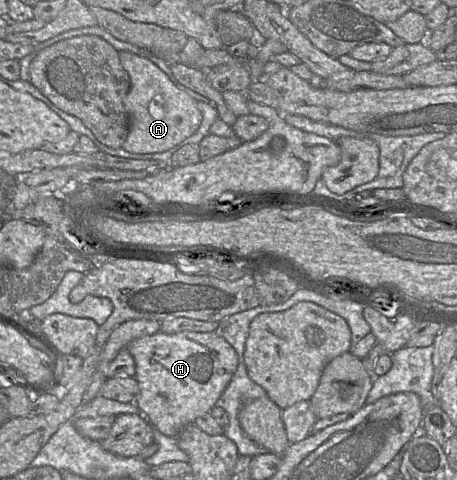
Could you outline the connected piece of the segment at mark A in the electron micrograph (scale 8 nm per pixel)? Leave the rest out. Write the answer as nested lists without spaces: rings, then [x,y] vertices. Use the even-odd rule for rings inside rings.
[[[127,51],[119,52],[119,57],[131,82],[130,90],[124,98],[129,117],[129,133],[122,148],[136,154],[161,153],[192,136],[202,122],[198,102],[179,89],[170,77],[147,57]]]

